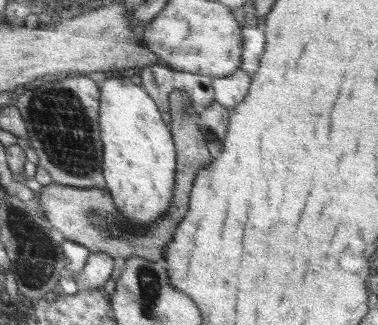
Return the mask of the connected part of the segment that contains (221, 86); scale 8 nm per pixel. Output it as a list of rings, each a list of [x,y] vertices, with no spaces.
[[[242,69],[229,76],[220,77],[213,82],[217,103],[229,110],[233,110],[248,96],[252,78]]]

